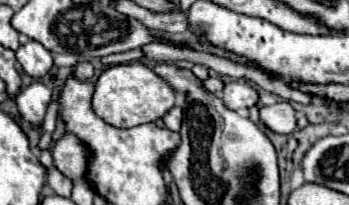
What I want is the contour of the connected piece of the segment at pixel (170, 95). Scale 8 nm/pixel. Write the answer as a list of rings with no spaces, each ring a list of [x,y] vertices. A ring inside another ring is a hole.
[[[141,62],[117,64],[107,68],[97,84],[93,94],[93,110],[99,118],[115,128],[133,128],[139,124],[149,124],[165,116],[175,106],[175,90],[157,76],[149,66]]]

